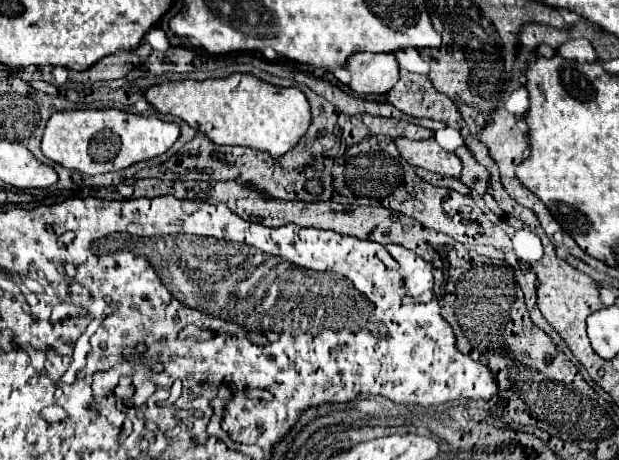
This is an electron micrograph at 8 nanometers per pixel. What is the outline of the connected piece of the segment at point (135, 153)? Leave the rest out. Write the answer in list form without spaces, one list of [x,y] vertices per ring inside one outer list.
[[[116,108],[66,110],[50,116],[42,136],[42,152],[48,160],[58,162],[68,170],[78,170],[92,176],[118,172],[136,162],[160,156],[178,140],[178,136],[178,124],[164,122],[154,116],[128,114]]]

